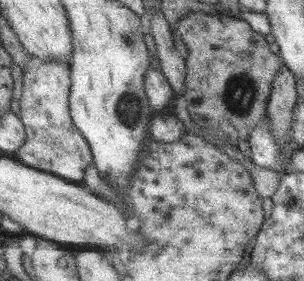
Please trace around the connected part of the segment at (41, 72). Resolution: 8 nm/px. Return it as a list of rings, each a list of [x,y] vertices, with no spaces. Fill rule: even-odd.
[[[29,56],[27,65],[23,67],[24,87],[20,100],[27,140],[16,155],[26,166],[80,184],[93,159],[89,143],[77,130],[70,115],[70,74],[71,68],[67,63],[43,62]]]

